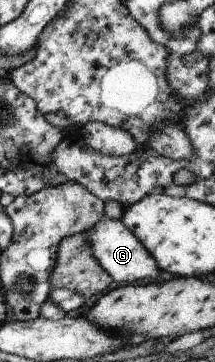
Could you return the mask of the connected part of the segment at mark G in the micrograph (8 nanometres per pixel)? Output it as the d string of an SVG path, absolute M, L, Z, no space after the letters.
M102 217L98 225L90 227L86 232L86 239L92 245L94 257L98 259L98 264L106 269L106 273L112 277L116 283L138 283L138 281L147 281L146 279L156 279L161 275L162 269L150 255L150 251L142 245L130 229L121 220L110 220Z

